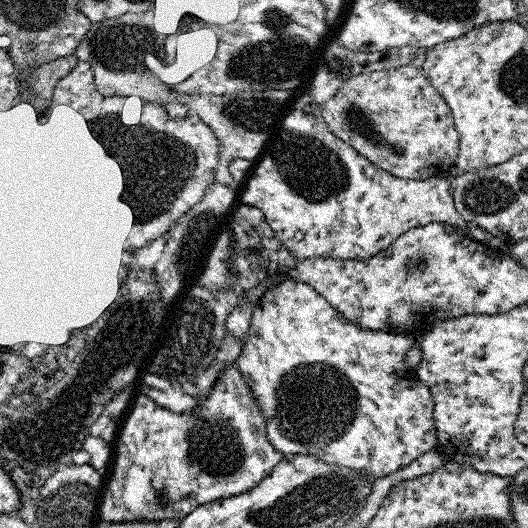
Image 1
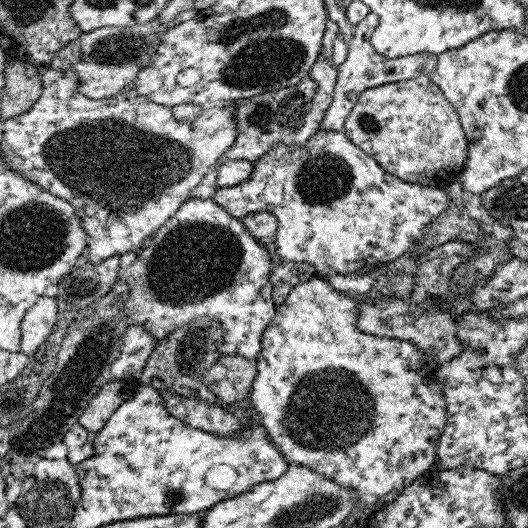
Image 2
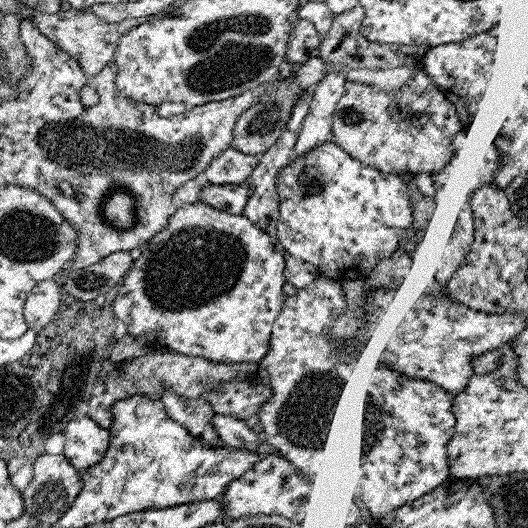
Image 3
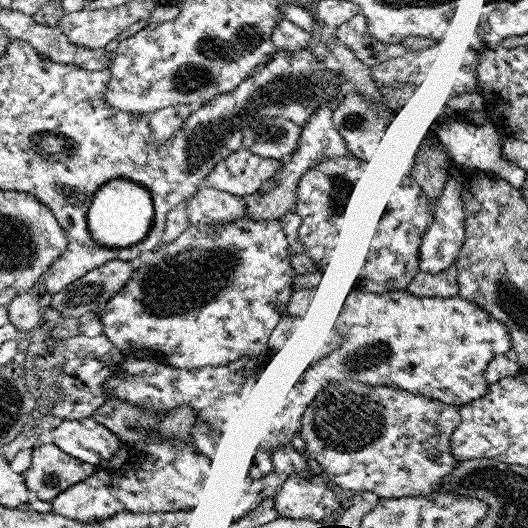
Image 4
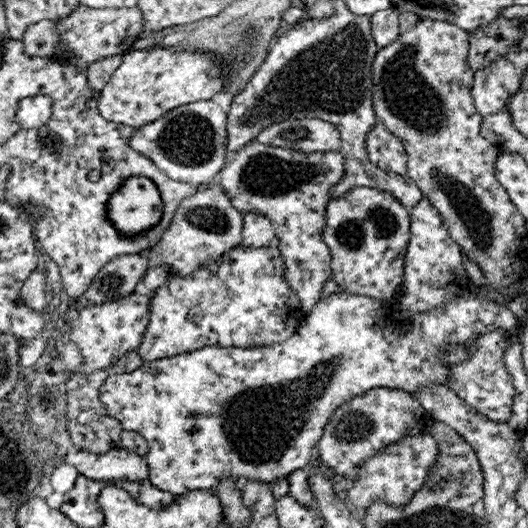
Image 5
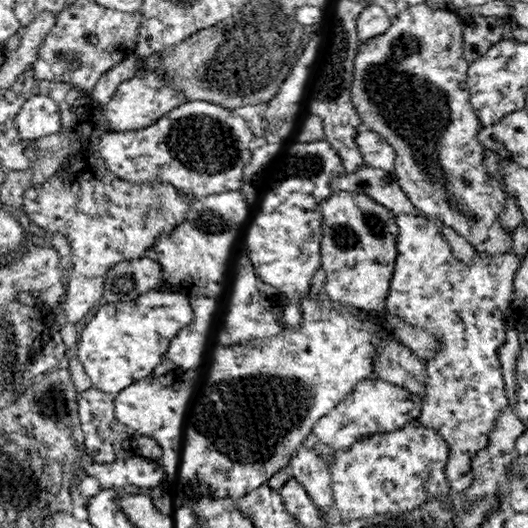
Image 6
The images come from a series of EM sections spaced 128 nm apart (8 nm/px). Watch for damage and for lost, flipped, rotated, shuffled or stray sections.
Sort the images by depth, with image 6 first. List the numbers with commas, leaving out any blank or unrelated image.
6, 5, 4, 3, 2, 1

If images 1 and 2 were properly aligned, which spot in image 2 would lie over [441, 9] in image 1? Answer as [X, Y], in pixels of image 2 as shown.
[451, 21]

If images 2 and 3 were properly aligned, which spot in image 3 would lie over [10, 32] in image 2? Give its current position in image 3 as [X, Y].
[7, 1]

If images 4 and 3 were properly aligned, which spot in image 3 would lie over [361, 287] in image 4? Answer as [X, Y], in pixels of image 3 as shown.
[340, 280]

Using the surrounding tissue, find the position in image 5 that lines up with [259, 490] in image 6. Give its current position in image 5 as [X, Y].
[270, 493]

